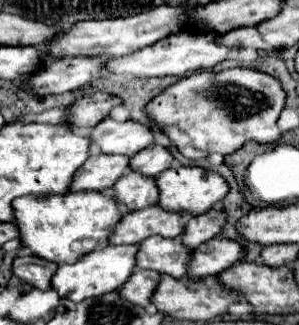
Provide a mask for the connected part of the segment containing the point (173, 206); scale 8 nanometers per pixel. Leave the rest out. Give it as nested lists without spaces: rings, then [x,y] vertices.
[[[177,166],[177,168],[169,168],[165,172],[161,172],[161,176],[155,178],[157,188],[159,188],[159,206],[167,212],[175,212],[183,218],[189,216],[199,216],[207,210],[211,210],[217,202],[223,200],[223,196],[227,194],[227,182],[209,170],[203,170],[199,166]]]

